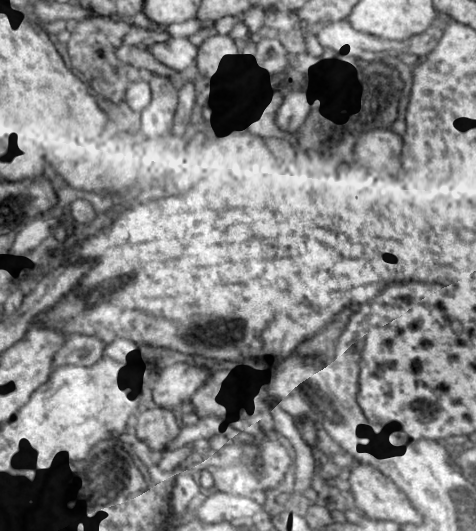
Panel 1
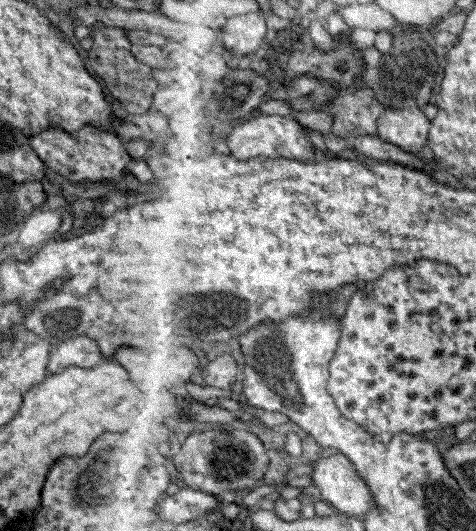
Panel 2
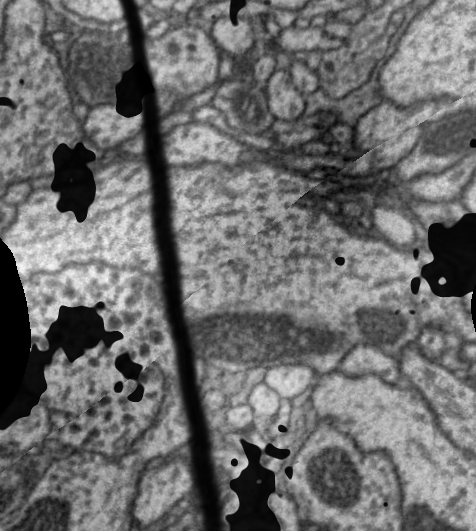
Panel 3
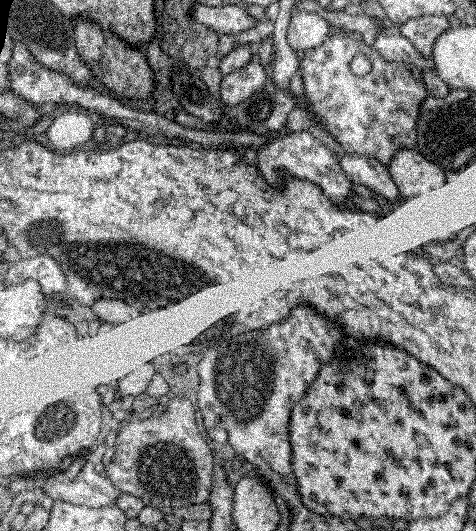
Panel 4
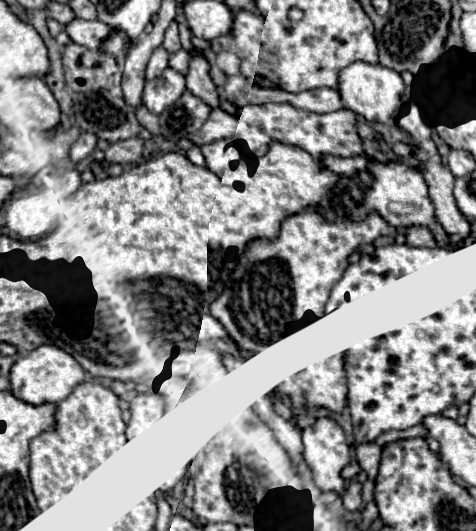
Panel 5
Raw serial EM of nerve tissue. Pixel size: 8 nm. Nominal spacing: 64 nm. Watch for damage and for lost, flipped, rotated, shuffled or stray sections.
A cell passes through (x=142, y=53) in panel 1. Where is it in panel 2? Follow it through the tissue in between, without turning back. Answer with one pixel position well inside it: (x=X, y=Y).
(x=154, y=56)

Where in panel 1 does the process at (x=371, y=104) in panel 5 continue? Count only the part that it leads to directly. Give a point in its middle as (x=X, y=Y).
(x=382, y=150)

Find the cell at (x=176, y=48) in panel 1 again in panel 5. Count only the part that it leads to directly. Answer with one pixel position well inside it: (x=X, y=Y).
(x=90, y=34)

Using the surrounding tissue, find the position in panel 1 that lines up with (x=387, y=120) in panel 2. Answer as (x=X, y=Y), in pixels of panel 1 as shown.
(x=358, y=139)

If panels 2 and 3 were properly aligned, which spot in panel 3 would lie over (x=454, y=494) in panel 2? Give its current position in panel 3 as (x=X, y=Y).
(x=34, y=510)

